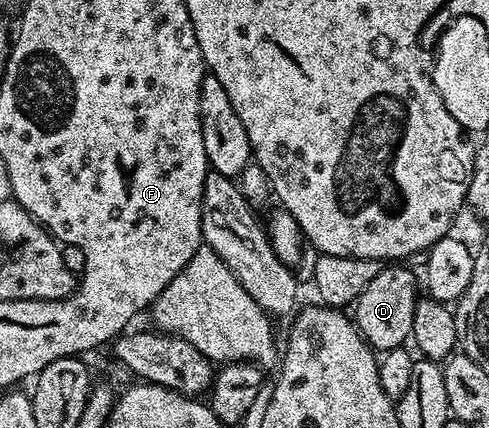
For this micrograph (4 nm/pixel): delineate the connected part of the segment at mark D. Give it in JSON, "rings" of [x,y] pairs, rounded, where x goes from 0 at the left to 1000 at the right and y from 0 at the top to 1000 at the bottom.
{"rings":[[[818,614],[796,617],[777,640],[759,652],[755,666],[738,680],[724,706],[728,771],[769,820],[816,815],[843,783],[855,701],[851,687],[855,647],[853,640],[849,647],[838,631],[824,629],[822,621],[824,617]]]}

